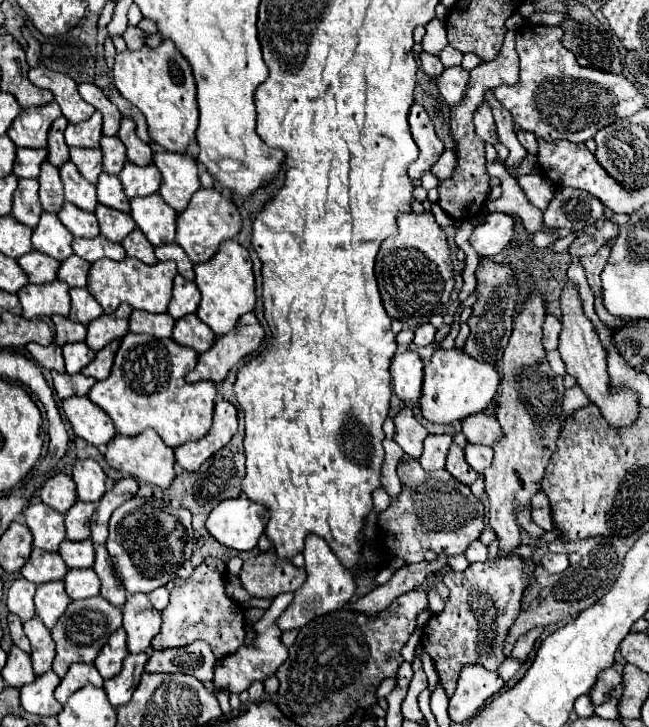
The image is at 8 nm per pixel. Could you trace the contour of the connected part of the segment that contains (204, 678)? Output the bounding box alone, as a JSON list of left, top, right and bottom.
[145,642,217,684]

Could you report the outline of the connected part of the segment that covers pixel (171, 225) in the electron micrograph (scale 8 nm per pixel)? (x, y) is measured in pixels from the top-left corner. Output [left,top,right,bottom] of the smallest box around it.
[129,194,177,246]

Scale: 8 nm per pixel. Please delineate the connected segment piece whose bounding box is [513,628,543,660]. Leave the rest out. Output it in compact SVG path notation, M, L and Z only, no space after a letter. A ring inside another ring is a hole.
M533 628L531 632L519 636L519 640L517 640L515 648L513 648L513 658L517 658L517 660L525 660L525 658L529 656L529 652L533 650L535 640L541 636L541 632L543 632L543 628Z

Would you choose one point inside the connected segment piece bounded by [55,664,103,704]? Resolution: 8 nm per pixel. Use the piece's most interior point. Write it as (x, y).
(79, 675)

